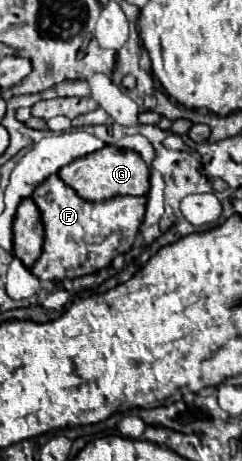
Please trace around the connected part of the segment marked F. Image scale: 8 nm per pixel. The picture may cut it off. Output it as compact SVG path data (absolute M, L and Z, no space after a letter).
M50 175L42 185L38 185L34 189L32 199L38 205L38 209L42 213L42 221L44 221L44 251L42 251L40 259L34 263L34 267L32 267L34 275L40 281L74 279L74 277L82 277L82 275L88 275L88 273L96 273L96 271L104 269L106 265L110 265L116 255L122 255L132 247L134 237L136 237L136 233L140 229L140 223L144 219L146 201L148 201L144 195L142 197L116 195L112 199L92 203L92 201L82 199L58 175Z

